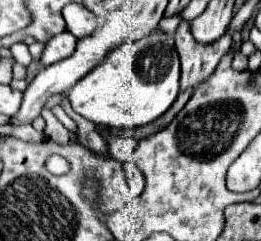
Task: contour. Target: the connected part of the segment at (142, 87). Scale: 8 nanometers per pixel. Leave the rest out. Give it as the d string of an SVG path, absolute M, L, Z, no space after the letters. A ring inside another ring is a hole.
M155 30L141 40L127 42L127 44L121 44L115 50L111 50L111 54L107 54L107 58L97 66L97 70L91 70L89 74L85 74L69 90L69 100L77 114L81 114L83 118L87 118L95 124L103 124L109 128L137 128L137 126L145 126L145 124L157 120L161 114L165 114L169 110L169 106L175 102L177 94L179 94L179 56L175 50L175 42L171 36ZM143 52L149 52L149 60L141 60Z

